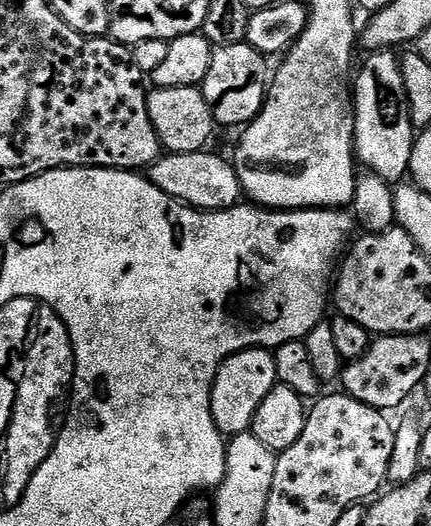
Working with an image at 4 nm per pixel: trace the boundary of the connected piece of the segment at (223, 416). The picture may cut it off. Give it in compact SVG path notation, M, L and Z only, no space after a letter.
M256 348L230 354L219 365L215 383L211 385L211 411L219 431L224 436L248 433L257 408L261 408L261 400L269 396L276 384L275 355L270 349Z

